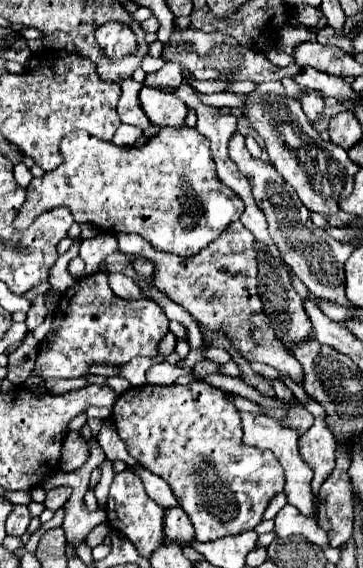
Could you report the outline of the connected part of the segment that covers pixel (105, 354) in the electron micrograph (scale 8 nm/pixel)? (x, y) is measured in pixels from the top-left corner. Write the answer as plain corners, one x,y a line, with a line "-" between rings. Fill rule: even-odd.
106,273
76,281
62,293
60,305
56,307
52,329
46,339
38,345
36,373
42,379
50,377
82,377
92,363
124,365
132,357
156,357
158,343
168,333
168,317
164,309
152,299
126,301
112,293
108,287

